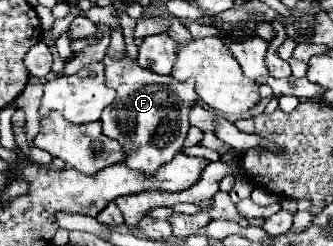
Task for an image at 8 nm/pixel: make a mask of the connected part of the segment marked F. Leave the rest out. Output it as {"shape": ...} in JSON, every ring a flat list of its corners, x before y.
{"shape":[[105,52,103,64,107,86,117,90,115,102,111,102,101,114,103,134,123,146,127,154,125,162,133,170,153,174,163,162,169,162,181,150,189,130,189,108,199,104,199,98,191,82,177,82,173,76,159,76,151,70,143,70,127,56,127,52,121,58]]}

